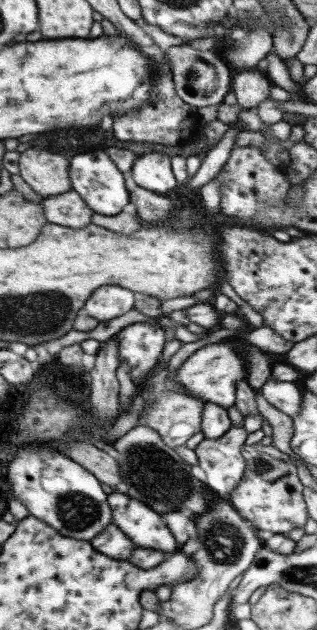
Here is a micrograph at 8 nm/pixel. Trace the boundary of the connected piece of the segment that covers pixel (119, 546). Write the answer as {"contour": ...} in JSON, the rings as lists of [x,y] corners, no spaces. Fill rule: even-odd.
{"contour":[[[113,523],[94,539],[91,539],[90,543],[96,551],[117,560],[127,560],[136,547],[135,543]]]}

